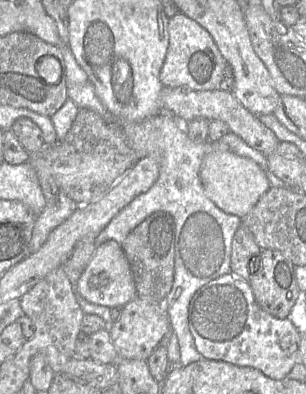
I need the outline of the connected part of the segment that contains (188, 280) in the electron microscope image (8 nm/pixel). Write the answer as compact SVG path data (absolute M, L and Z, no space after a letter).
M162 110L136 124L124 126L127 141L140 160L149 154L160 154L159 176L144 193L136 196L95 238L95 248L108 240L121 245L128 234L145 218L157 211L172 215L175 222L174 281L164 306L168 313L171 330L178 337L180 365L186 366L204 358L197 350L189 329L189 304L194 294L210 281L231 272L231 250L233 236L241 225L241 218L228 214L217 207L206 195L200 178L203 157L212 150L228 150L256 162L265 172L270 187L290 188L268 169L266 157L250 147L231 131L215 142L196 143L186 134L187 122L174 118L170 111Z

